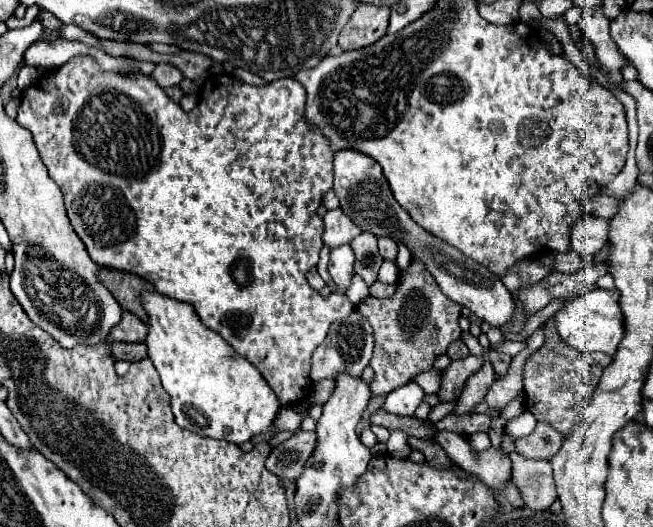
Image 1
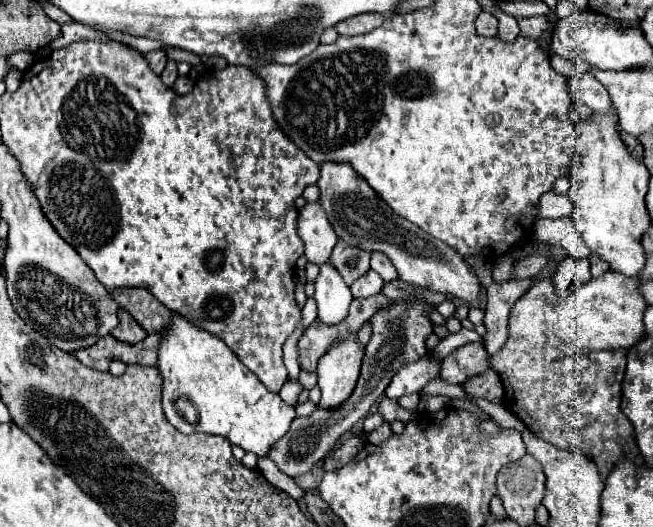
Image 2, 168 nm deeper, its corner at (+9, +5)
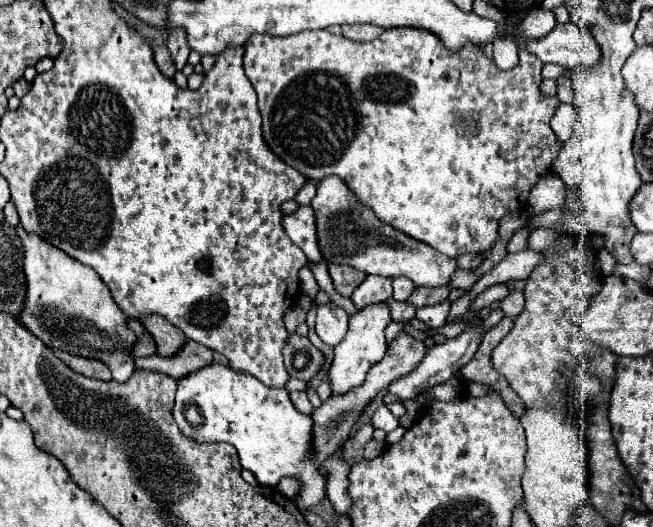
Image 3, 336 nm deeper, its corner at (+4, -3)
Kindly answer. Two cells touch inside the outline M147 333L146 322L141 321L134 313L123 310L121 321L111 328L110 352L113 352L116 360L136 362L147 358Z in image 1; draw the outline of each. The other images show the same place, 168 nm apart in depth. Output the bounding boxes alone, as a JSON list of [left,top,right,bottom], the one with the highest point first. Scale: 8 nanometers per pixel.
[[110,310,148,343],[110,341,147,362]]

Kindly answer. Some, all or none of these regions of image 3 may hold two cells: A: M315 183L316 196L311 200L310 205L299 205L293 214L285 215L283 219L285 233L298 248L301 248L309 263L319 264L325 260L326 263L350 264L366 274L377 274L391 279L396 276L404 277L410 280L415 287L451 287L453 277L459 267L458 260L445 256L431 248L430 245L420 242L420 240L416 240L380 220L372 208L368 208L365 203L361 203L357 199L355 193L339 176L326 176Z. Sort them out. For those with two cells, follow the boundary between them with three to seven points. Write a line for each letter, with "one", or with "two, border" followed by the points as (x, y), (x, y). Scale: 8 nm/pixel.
A: two, border (310, 205), (314, 212), (318, 245), (325, 259)

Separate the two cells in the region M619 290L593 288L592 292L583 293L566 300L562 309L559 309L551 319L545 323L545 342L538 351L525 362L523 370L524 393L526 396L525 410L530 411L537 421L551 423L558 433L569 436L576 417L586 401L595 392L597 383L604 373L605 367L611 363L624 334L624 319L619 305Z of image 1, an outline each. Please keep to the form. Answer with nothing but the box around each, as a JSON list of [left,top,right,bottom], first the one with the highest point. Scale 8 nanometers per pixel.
[[548,288,624,356],[525,322,612,436]]

